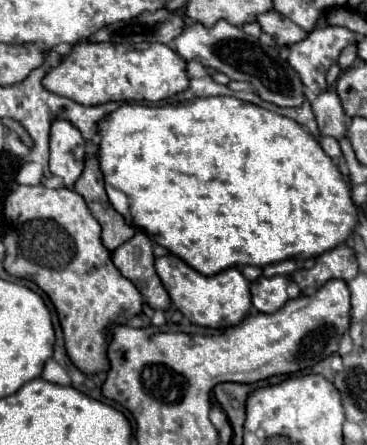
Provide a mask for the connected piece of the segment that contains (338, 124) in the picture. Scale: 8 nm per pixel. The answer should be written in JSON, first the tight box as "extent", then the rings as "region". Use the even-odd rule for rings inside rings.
{"extent":[311,91,347,141],"region":[[[325,91],[325,93],[317,95],[317,99],[311,103],[311,107],[317,117],[321,135],[333,137],[337,141],[347,135],[347,115],[345,115],[335,91]]]}

